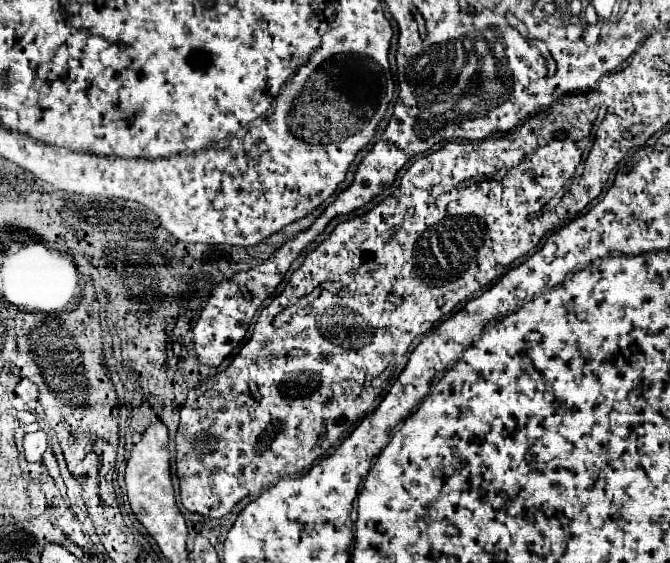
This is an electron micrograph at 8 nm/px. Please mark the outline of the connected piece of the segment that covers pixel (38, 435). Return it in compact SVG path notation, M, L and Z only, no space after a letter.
M39 430L39 432L33 432L33 434L25 434L23 438L23 454L25 454L25 460L27 462L39 462L45 454L45 448L47 448L47 438L45 434Z

